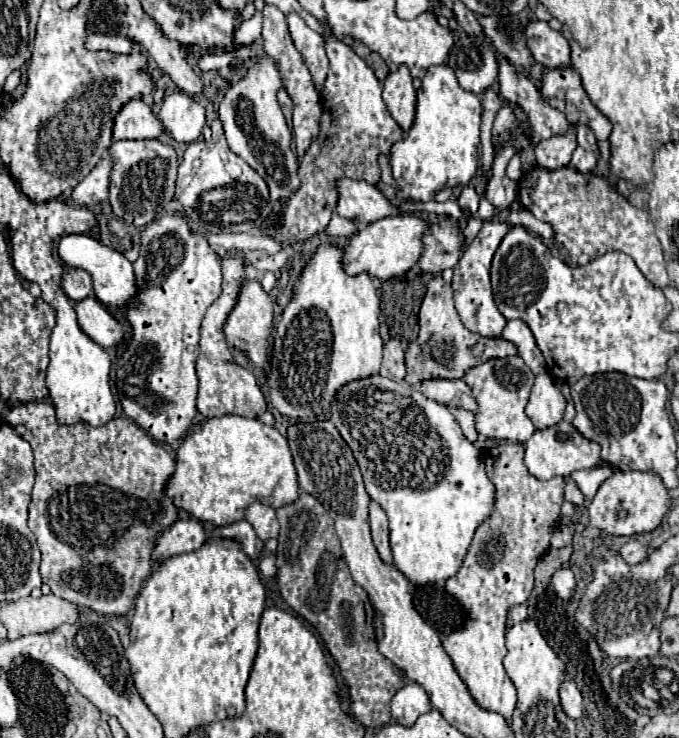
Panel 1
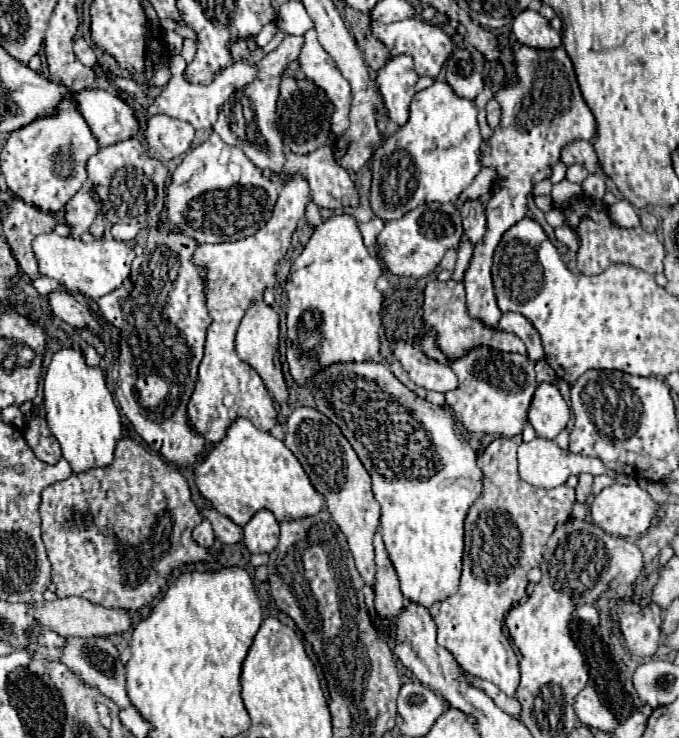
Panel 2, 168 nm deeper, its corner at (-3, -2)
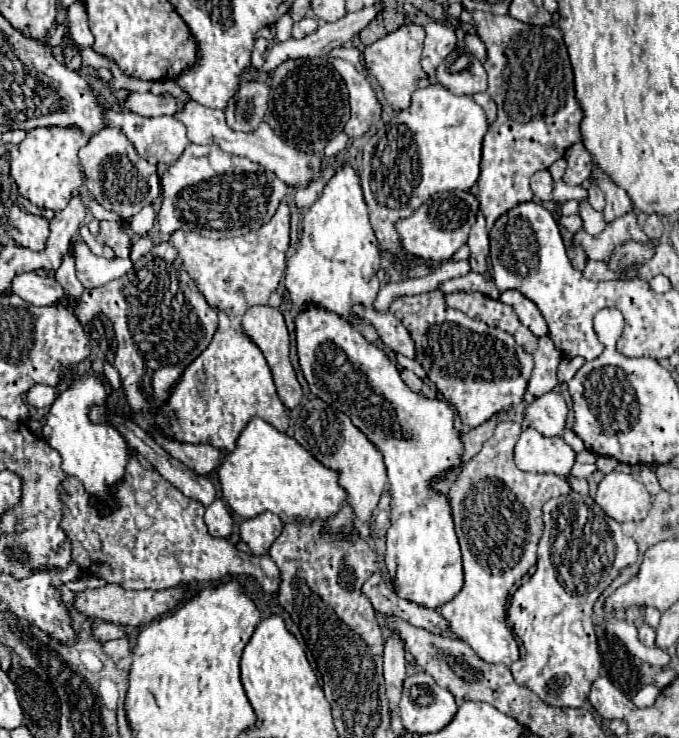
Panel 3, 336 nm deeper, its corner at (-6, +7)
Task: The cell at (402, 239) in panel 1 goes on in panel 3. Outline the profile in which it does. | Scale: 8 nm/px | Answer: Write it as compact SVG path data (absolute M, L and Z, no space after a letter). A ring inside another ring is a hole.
M452 190L452 192L442 192L436 196L436 200L422 204L410 218L404 218L402 222L396 224L396 230L402 238L402 246L408 254L422 258L422 260L432 260L432 262L444 262L454 256L454 252L466 244L468 234L472 224L476 222L478 214L478 200L470 192L462 190Z

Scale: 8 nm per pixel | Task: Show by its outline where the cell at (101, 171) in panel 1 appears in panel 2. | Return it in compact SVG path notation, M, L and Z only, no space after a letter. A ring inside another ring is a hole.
M89 185L77 191L65 205L65 219L73 227L71 237L79 237L83 231L87 231L95 221L97 211L99 211L99 205L95 199L95 187Z

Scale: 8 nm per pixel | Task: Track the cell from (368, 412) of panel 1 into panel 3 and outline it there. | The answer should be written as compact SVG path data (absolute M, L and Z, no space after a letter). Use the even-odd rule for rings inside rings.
M308 306L296 314L296 348L302 374L312 394L322 398L336 410L348 414L352 422L384 454L392 492L392 526L386 534L386 568L396 588L396 594L430 610L444 606L462 590L464 582L460 546L454 532L454 522L450 518L448 496L432 490L434 478L456 466L462 458L460 432L454 430L454 410L448 402L440 398L430 400L422 394L414 394L404 384L400 372L388 360L388 356L378 346L362 338L358 326L320 306Z

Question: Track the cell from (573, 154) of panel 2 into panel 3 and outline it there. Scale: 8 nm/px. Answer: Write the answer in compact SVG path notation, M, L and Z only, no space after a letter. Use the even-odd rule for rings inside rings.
M594 170L592 176L598 182L598 186L602 188L602 192L606 194L606 208L604 208L606 224L610 224L612 220L616 220L616 218L634 210L628 194L622 188L618 188L606 174L602 174L600 170Z

